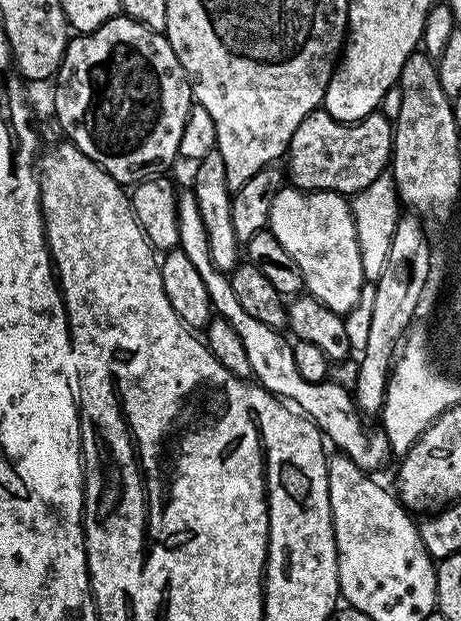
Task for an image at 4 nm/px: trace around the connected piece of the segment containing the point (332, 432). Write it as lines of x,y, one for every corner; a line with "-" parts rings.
184,188
177,193
178,200
178,236
179,249
186,252
186,257
193,262
198,276
202,276
202,284
206,284
206,292
212,301
213,311
219,317
225,318
238,332
238,340
242,340
242,348
246,348
246,356
250,359
252,378
277,399
287,400
299,413
312,419
320,433
329,443
332,442
337,451
345,454
354,464
365,472
376,472
379,466
384,466
388,458
393,457
388,437
383,429
364,431
365,419
356,408
355,397
344,386
339,386
333,380
311,382
302,380
298,367
294,365
293,343
287,342
281,331
270,328
266,324
258,324
254,316
249,316
242,308
242,303
234,296
234,288
230,288
230,278
225,271
216,267
210,256
210,242
206,240
206,224
202,224
202,212
198,212
198,200
191,189

